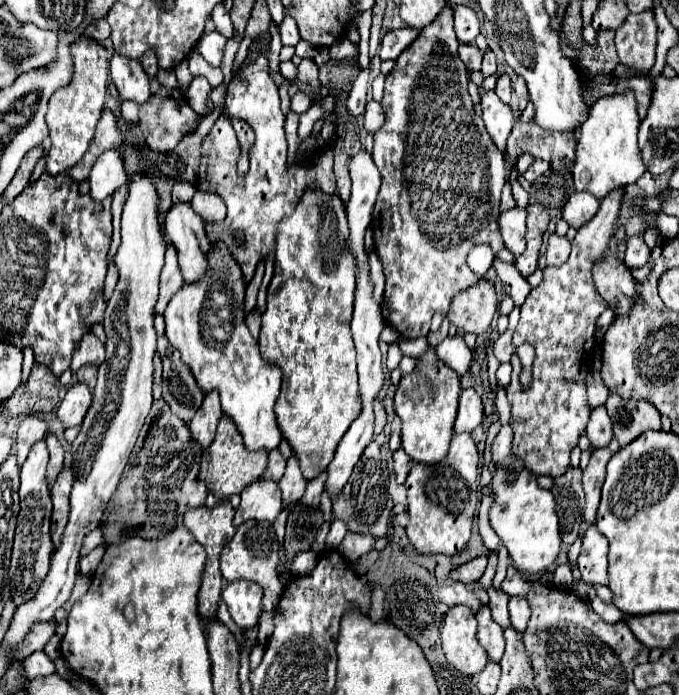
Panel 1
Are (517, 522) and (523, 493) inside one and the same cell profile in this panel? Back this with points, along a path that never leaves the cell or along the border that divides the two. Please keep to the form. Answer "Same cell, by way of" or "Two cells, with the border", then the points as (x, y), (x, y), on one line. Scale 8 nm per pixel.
Same cell, by way of (515, 508)

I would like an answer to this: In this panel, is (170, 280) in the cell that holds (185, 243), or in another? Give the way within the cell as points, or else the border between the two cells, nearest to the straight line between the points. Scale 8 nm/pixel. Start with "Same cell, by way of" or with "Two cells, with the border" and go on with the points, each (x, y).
Two cells, with the border (169, 243), (174, 244), (176, 250), (178, 250), (179, 252), (178, 260), (182, 269), (182, 274), (185, 283)

